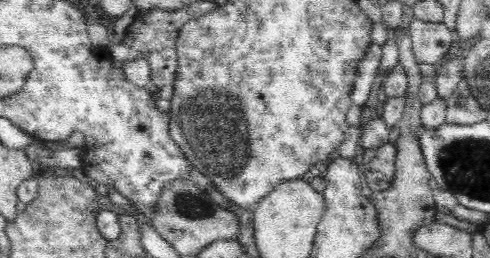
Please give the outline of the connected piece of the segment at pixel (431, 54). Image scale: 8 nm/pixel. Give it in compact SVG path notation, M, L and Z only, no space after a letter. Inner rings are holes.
M413 17L408 32L415 59L423 66L439 65L452 46L452 30L443 22L424 22Z

